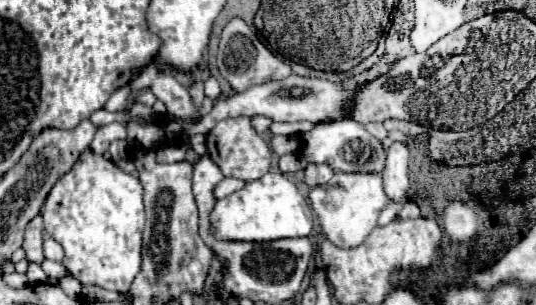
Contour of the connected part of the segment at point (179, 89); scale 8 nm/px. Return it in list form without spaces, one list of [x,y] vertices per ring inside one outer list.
[[[149,64],[149,68],[143,68],[141,74],[137,74],[129,86],[133,90],[149,88],[167,106],[169,116],[179,118],[183,122],[199,122],[213,106],[213,100],[209,98],[205,98],[201,106],[195,106],[189,90],[181,86],[167,72],[157,70],[155,64]]]

